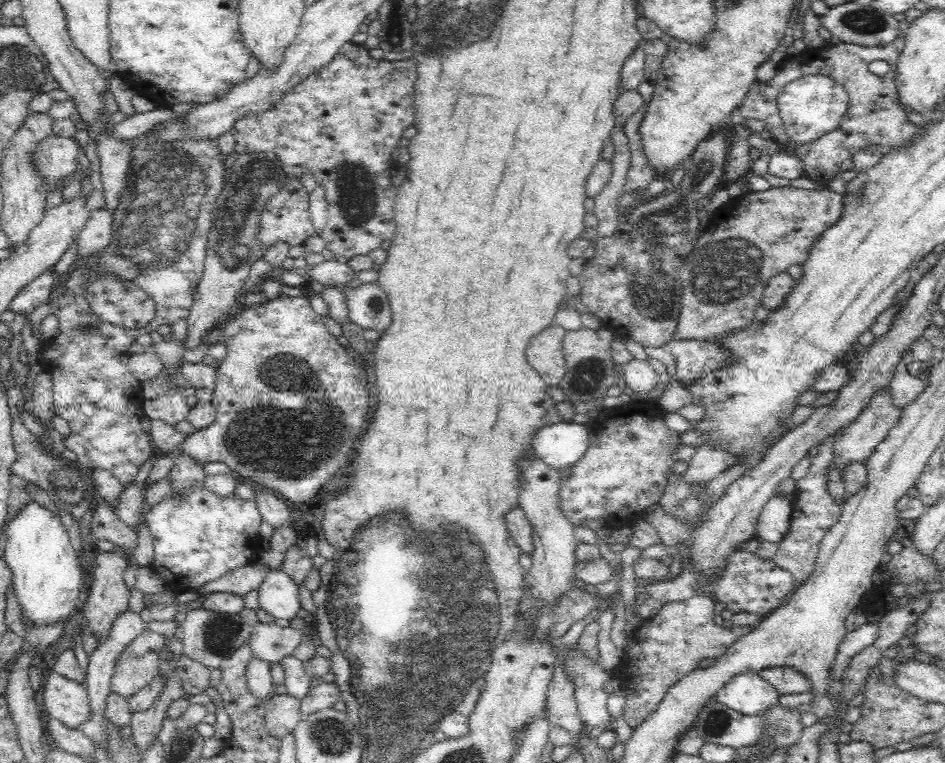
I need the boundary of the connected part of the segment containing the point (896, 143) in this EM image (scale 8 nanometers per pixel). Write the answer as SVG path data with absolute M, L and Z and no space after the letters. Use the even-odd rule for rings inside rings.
M899 37L883 47L865 47L840 42L815 51L805 50L802 54L789 55L782 61L781 69L772 80L757 81L752 84L738 111L743 117L763 120L765 122L764 130L770 132L774 141L794 147L795 155L801 160L807 178L814 180L815 183L827 184L840 174L840 164L848 158L853 158L854 154L860 152L862 148L876 144L876 146L888 148L888 152L892 152L896 148L912 144L920 136L922 129L908 119L897 96L895 68L897 58L904 50L904 45L904 39ZM874 60L886 60L889 64L888 72L882 76L872 73L868 69L868 64ZM806 75L822 75L832 78L846 89L849 102L840 124L834 130L812 141L799 144L798 140L791 140L791 137L787 136L784 121L782 121L778 105L776 105L776 98L786 84Z

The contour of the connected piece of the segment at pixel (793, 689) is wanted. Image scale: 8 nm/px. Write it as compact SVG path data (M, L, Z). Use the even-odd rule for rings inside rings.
M784 667L768 668L757 671L771 686L776 688L779 695L804 694L811 690L809 680L799 670Z

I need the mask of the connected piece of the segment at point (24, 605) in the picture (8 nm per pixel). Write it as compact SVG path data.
M33 501L10 522L5 522L3 528L6 531L4 559L11 572L10 588L14 590L21 616L40 626L52 626L68 617L79 603L82 567L60 516Z

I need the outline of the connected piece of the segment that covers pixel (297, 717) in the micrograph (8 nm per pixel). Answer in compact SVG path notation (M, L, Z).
M274 696L264 700L265 726L272 737L281 740L291 732L303 719L301 700L292 696Z

